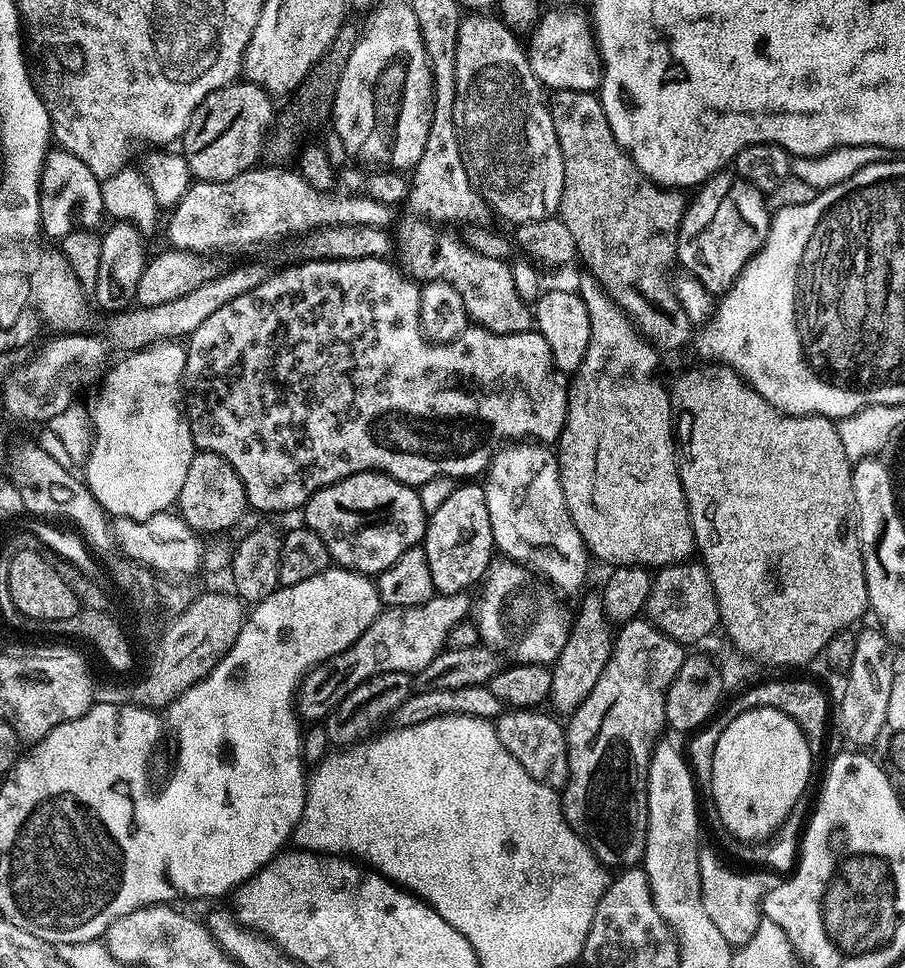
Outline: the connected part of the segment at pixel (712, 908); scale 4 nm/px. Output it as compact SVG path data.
M708 846L700 850L700 885L702 886L702 906L706 906L706 914L718 926L722 938L733 946L750 942L758 930L760 921L765 919L764 898L768 894L769 885L764 884L765 873L760 870L744 870L748 872L735 872L727 868Z

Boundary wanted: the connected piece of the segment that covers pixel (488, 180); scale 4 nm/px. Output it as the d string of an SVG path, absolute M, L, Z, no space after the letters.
M468 14L461 19L458 30L458 42L456 43L456 97L454 98L454 126L458 146L462 154L462 166L470 178L470 182L476 187L477 192L488 201L491 211L497 212L504 220L509 220L512 226L544 220L547 216L556 216L562 198L562 182L564 181L564 167L562 166L562 150L558 146L558 134L554 134L554 122L552 121L551 107L546 103L542 85L537 80L534 70L528 61L528 53L523 43L519 44L517 33L510 31L504 25L503 20L492 14Z

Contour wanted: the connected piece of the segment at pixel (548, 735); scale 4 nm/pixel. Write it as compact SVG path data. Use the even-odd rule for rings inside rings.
M504 710L496 717L494 727L498 742L518 758L530 778L560 790L568 782L568 737L566 728L555 715L544 710Z

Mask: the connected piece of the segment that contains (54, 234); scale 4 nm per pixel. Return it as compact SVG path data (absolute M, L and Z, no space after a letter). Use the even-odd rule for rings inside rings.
M52 148L45 153L43 170L40 173L39 206L43 235L60 240L71 231L76 222L84 228L94 228L104 218L101 179L80 158L61 148Z

